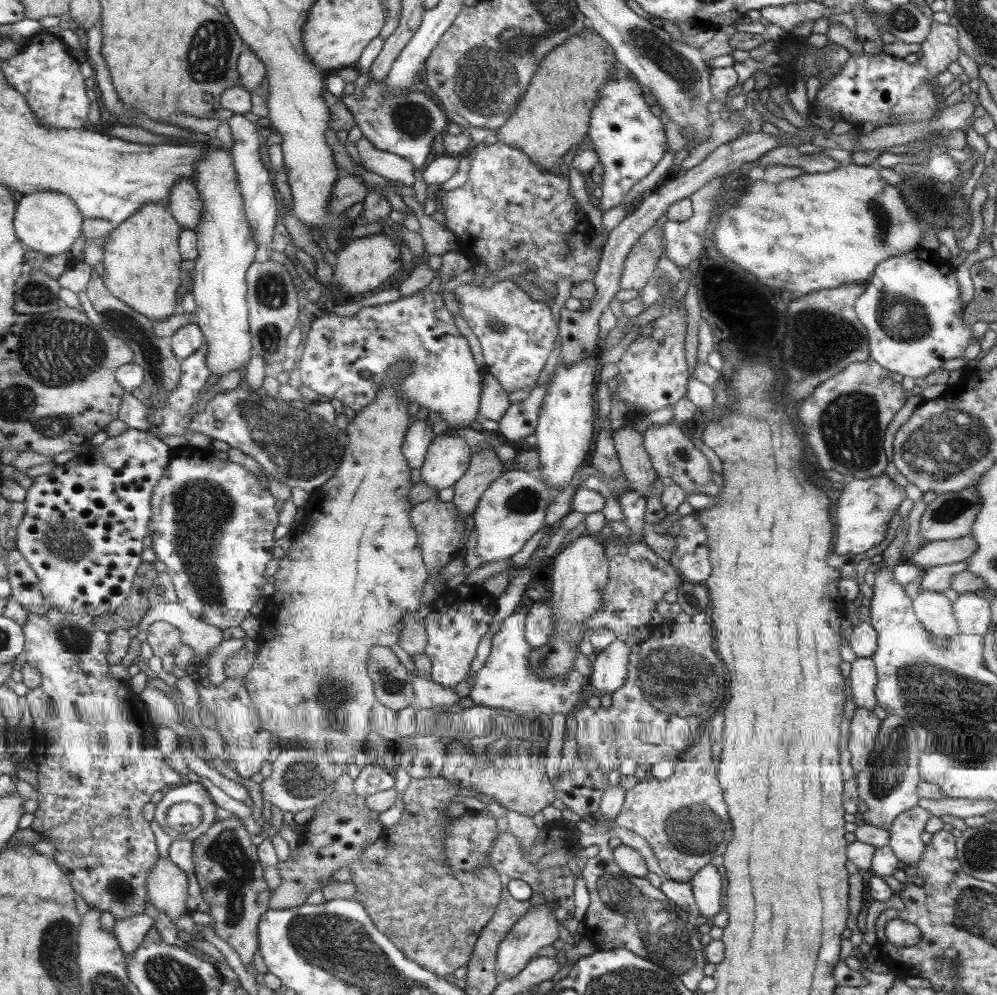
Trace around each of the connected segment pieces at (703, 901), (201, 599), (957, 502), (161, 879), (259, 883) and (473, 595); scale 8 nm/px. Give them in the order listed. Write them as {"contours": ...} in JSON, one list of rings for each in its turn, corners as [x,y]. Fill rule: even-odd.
{"contours":[[[[711,864],[697,870],[697,874],[690,879],[695,904],[700,910],[701,918],[716,915],[721,907],[721,890],[723,880],[717,868]]],[[[185,445],[173,451],[165,476],[155,487],[150,524],[151,548],[172,576],[178,601],[191,611],[191,616],[219,630],[239,626],[255,604],[263,586],[265,562],[271,558],[273,528],[277,526],[275,498],[261,488],[260,480],[244,466],[217,459],[211,448]]],[[[973,488],[938,494],[921,515],[919,534],[927,541],[968,536],[981,509],[980,498]]],[[[161,858],[147,879],[150,902],[175,922],[189,913],[190,879],[170,858]]],[[[237,816],[230,819],[218,820],[193,841],[193,861],[195,876],[201,889],[202,898],[209,903],[210,926],[214,933],[237,953],[241,964],[247,970],[251,960],[257,952],[258,922],[262,914],[267,910],[267,902],[270,902],[269,890],[263,880],[263,867],[257,862],[256,846],[251,843],[245,827],[237,821]]],[[[460,582],[455,588],[445,589],[430,604],[429,612],[424,618],[428,627],[424,654],[431,663],[430,680],[437,684],[454,689],[457,682],[466,680],[470,664],[476,655],[476,648],[481,637],[488,631],[490,620],[496,613],[496,601],[485,589],[479,585],[468,585]]]]}

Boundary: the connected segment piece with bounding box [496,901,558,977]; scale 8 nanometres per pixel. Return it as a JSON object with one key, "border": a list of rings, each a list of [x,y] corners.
{"border":[[[545,901],[530,908],[523,916],[516,920],[513,928],[509,930],[502,942],[498,945],[497,962],[498,970],[505,976],[514,977],[525,968],[527,962],[542,946],[549,946],[558,938],[558,919],[552,913],[552,906]]]}

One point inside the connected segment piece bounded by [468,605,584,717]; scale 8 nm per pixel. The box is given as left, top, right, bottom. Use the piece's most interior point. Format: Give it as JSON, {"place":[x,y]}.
{"place":[507,680]}

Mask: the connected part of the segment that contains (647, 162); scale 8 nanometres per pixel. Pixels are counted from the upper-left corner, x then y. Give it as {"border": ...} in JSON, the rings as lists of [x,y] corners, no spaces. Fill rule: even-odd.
{"border":[[[615,64],[614,73],[610,76],[610,81],[599,90],[597,104],[590,114],[586,139],[590,138],[593,151],[604,168],[600,186],[602,195],[599,199],[601,212],[619,205],[631,186],[647,176],[668,150],[660,117],[651,113],[650,106],[645,103],[639,90],[639,83],[629,73],[622,64]]]}

